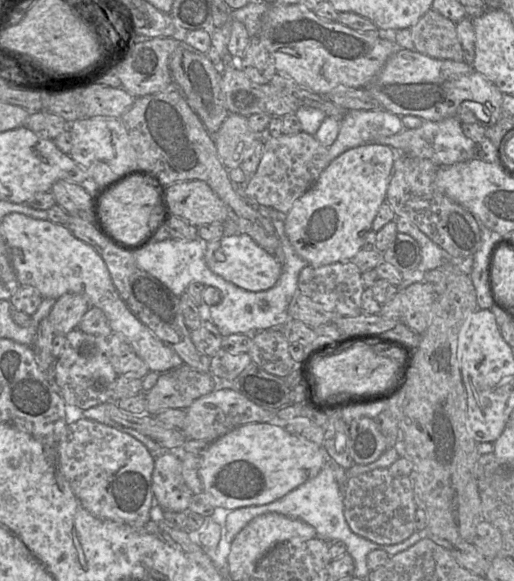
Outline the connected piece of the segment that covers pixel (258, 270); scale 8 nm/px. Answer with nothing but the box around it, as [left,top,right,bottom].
[204,234,282,292]

